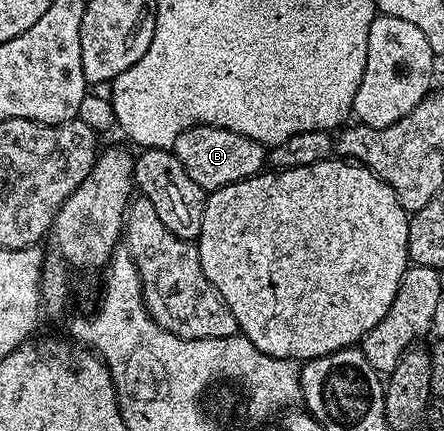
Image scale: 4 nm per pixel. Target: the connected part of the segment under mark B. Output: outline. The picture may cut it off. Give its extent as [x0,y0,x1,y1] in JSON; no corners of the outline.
[171,124,267,193]

